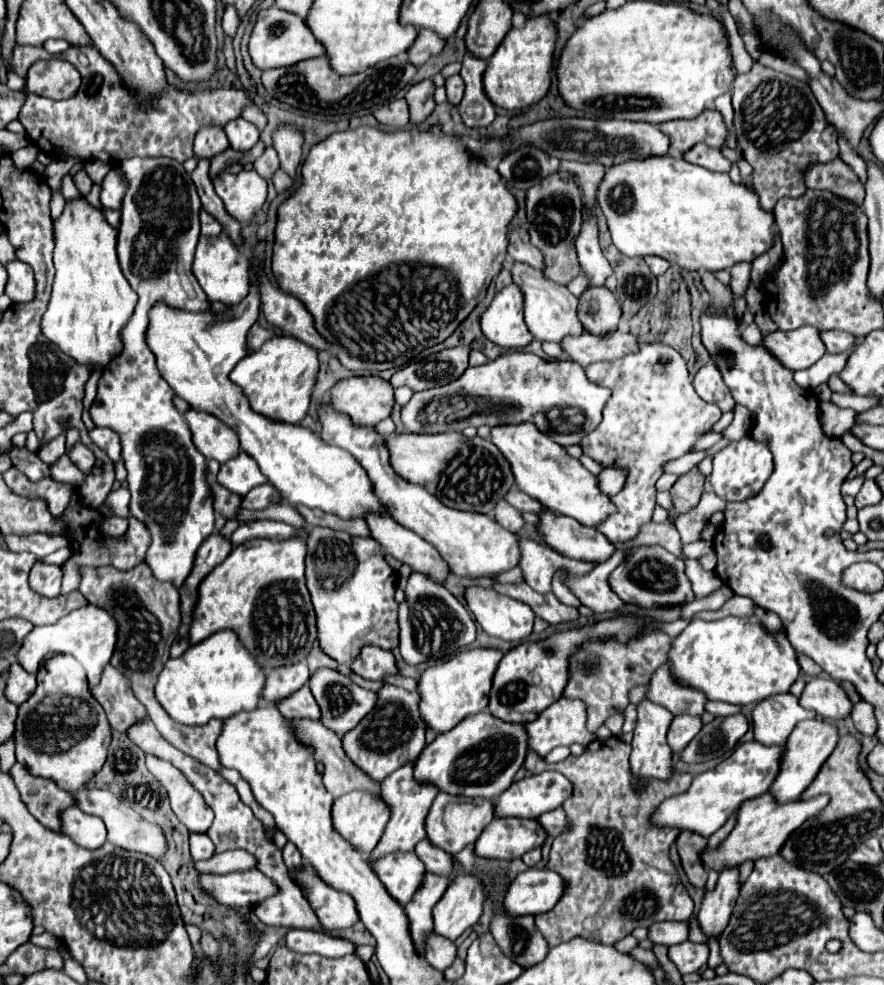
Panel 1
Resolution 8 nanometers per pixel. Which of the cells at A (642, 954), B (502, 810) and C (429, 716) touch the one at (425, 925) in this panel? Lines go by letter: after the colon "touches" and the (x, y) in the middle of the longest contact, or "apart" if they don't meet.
A: apart
B: apart
C: apart

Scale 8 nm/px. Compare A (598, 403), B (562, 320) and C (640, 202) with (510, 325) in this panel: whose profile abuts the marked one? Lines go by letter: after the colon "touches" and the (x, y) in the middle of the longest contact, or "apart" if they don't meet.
A: touches (515, 349)
B: touches (523, 311)
C: apart

